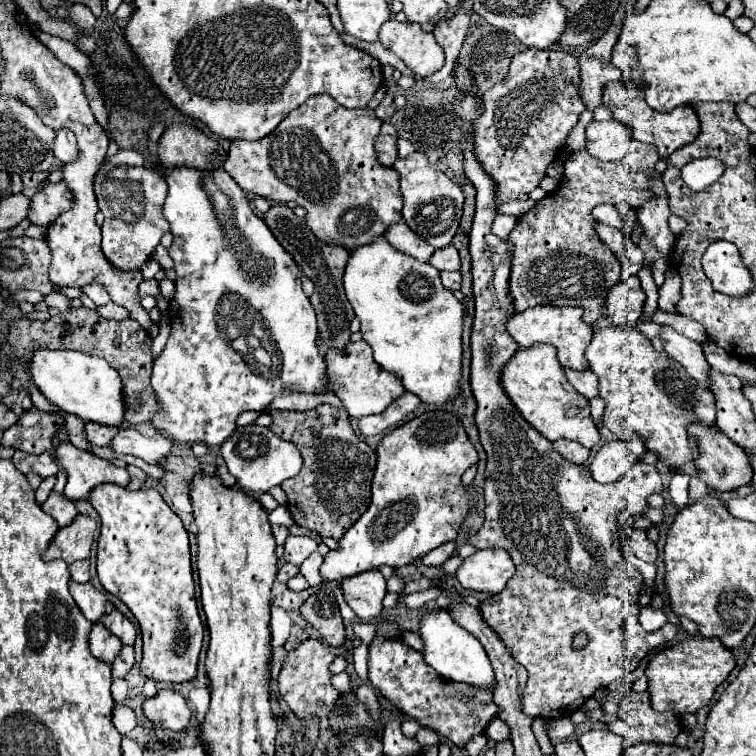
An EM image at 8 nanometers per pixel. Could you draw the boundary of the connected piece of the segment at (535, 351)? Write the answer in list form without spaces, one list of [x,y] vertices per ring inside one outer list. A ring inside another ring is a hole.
[[[539,342],[531,348],[519,348],[501,370],[501,386],[519,414],[547,440],[569,438],[585,448],[597,446],[599,428],[591,418],[589,400],[567,382],[561,364],[555,360],[555,348]]]

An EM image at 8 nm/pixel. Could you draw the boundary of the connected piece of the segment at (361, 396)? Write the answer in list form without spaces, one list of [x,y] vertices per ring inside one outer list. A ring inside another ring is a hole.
[[[365,340],[349,342],[347,348],[345,346],[329,348],[325,354],[325,364],[327,364],[327,376],[333,384],[333,392],[335,396],[339,396],[339,400],[343,402],[351,418],[361,418],[361,416],[383,412],[405,390],[397,376],[383,372],[383,368],[379,368],[379,364],[371,360],[371,348]]]

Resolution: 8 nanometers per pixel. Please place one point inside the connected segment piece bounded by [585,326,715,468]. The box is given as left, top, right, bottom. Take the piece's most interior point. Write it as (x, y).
(645, 392)

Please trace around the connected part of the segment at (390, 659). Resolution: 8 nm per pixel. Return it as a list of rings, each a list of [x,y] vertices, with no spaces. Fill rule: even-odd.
[[[375,636],[369,644],[369,680],[373,686],[381,690],[381,694],[391,700],[395,708],[415,718],[421,726],[433,728],[441,732],[447,740],[465,746],[471,736],[481,734],[489,720],[495,718],[495,702],[487,692],[475,692],[467,688],[467,684],[455,684],[451,680],[443,680],[435,674],[435,670],[423,660],[423,654],[405,646],[401,640],[387,640],[383,636]]]

